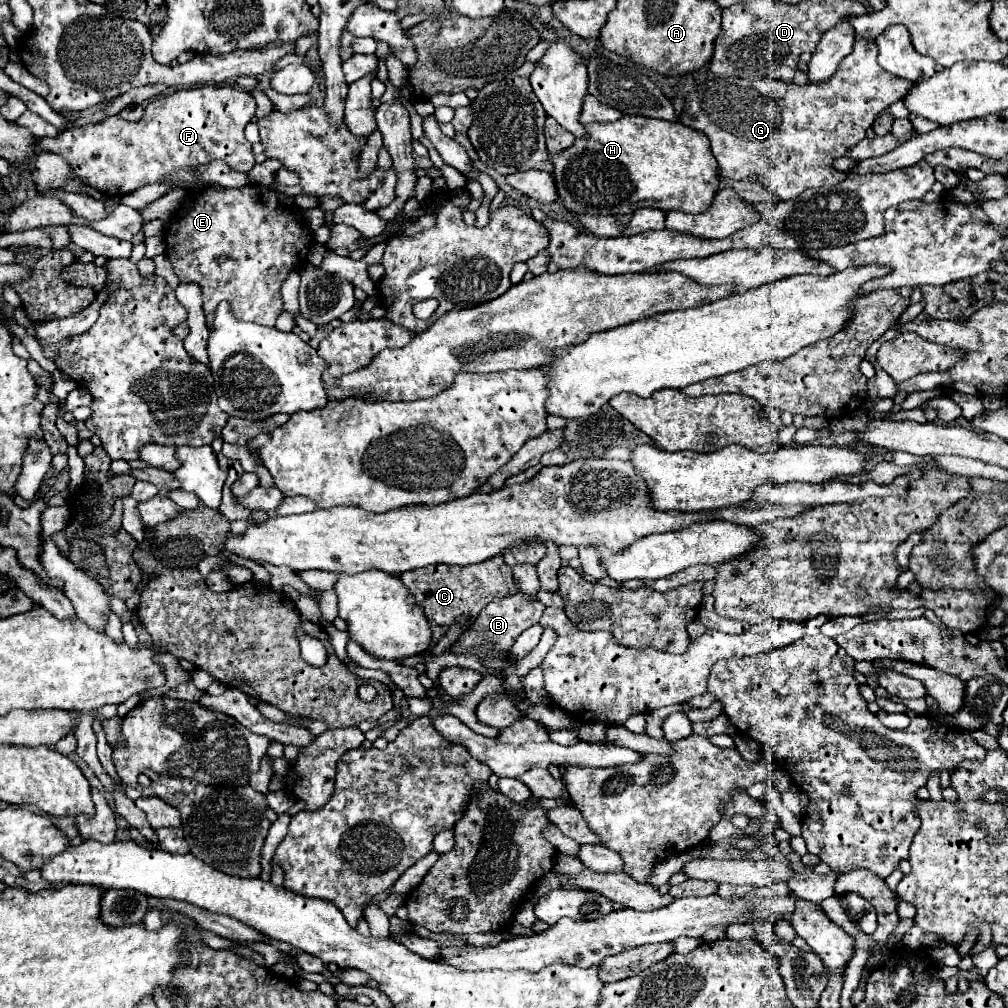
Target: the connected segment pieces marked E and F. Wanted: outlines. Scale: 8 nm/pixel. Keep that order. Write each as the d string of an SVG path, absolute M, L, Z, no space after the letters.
M246 184L242 188L202 188L192 198L186 194L180 210L166 226L164 242L166 256L172 262L180 282L194 282L200 286L204 298L202 310L208 328L212 326L212 316L220 302L228 302L238 320L274 326L276 318L282 314L282 282L292 270L306 266L306 256L314 244L314 234L300 214L280 204L280 194L272 186L266 188L260 184Z
M204 84L152 100L138 122L110 116L98 124L68 128L58 138L42 138L36 148L60 154L80 180L110 198L120 198L144 184L160 182L176 168L198 166L212 160L226 160L234 170L250 172L254 154L252 144L244 138L244 128L254 114L256 100L250 92Z

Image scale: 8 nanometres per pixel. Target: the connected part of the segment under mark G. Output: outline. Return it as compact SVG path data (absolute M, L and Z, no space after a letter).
M856 40L854 42L854 50L852 54L848 54L838 70L834 72L832 78L828 78L826 82L822 84L806 84L806 86L798 86L794 82L790 84L784 84L782 80L768 80L768 78L762 78L762 80L744 80L744 78L712 78L704 84L700 84L700 90L694 90L686 96L686 108L682 112L682 118L680 122L692 130L698 130L698 132L704 132L708 138L710 138L710 144L712 144L712 154L714 158L718 160L720 164L720 176L728 178L728 180L748 180L748 182L762 182L764 188L772 190L774 194L778 194L780 200L790 200L790 198L796 198L800 196L806 188L820 188L820 186L836 186L840 184L846 174L844 172L838 172L834 168L834 160L836 158L842 158L846 156L846 152L850 148L854 148L864 136L866 136L866 130L874 124L874 118L884 112L890 104L902 100L906 96L906 92L910 92L910 88L914 86L914 82L908 82L908 80L900 80L888 72L884 72L884 68L880 68L880 64L876 62L876 56L878 56L878 48L876 48L876 42L874 40Z

